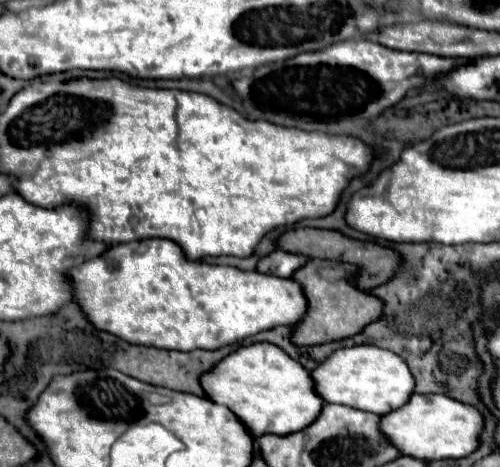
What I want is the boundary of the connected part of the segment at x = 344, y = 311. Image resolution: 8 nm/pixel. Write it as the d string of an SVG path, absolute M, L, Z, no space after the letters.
M310 259L304 267L292 273L292 279L296 279L300 287L304 287L304 295L308 299L308 315L304 315L304 319L292 327L292 343L302 347L346 339L360 333L364 325L376 321L382 315L380 299L352 287L350 281L356 271L358 269L350 263Z

